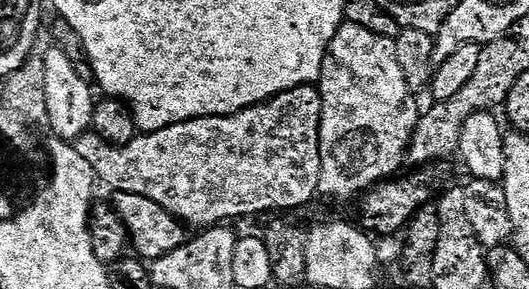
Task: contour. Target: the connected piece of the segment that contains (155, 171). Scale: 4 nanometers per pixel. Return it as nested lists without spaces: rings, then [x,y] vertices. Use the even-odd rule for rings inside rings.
[[[314,84],[298,85],[260,105],[224,117],[198,117],[176,125],[152,128],[124,145],[106,145],[90,131],[75,138],[77,155],[89,163],[96,178],[117,193],[145,195],[188,227],[214,227],[230,217],[274,214],[274,209],[299,209],[319,193],[319,119],[321,101]]]

